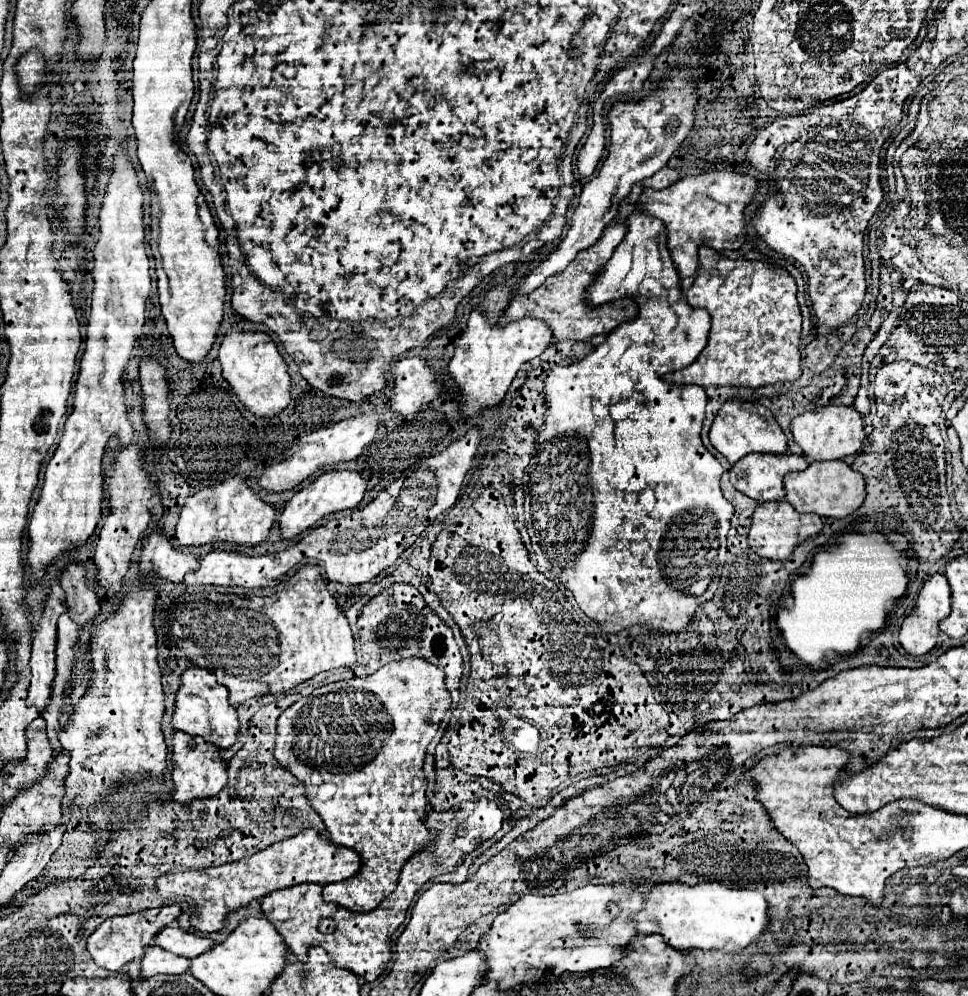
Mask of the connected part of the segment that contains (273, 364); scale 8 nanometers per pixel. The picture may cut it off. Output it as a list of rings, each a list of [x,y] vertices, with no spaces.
[[[231,329],[219,347],[219,361],[223,365],[223,377],[239,397],[243,407],[257,417],[271,419],[279,415],[291,403],[291,377],[287,373],[287,363],[277,351],[277,345],[267,333],[245,333]]]

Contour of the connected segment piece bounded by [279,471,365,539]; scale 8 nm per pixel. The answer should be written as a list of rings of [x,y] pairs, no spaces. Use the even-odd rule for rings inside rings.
[[[329,471],[311,481],[307,487],[297,491],[291,501],[287,501],[281,517],[279,517],[279,529],[283,539],[293,539],[305,529],[313,527],[317,521],[321,521],[325,515],[353,509],[359,505],[359,501],[365,495],[365,481],[355,471]]]

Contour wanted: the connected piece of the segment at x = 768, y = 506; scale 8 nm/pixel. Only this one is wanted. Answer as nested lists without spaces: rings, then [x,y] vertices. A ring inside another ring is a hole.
[[[787,501],[761,503],[753,513],[753,525],[749,531],[749,547],[765,559],[785,561],[797,545],[801,545],[803,541],[807,541],[811,537],[817,537],[821,533],[821,529],[823,529],[823,521],[819,515],[799,513]]]

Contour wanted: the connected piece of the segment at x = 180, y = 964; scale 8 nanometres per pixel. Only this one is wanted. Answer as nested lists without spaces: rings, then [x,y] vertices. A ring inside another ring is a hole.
[[[159,947],[147,949],[143,961],[141,961],[141,973],[143,977],[159,975],[159,973],[185,973],[189,969],[189,959],[169,953]]]

